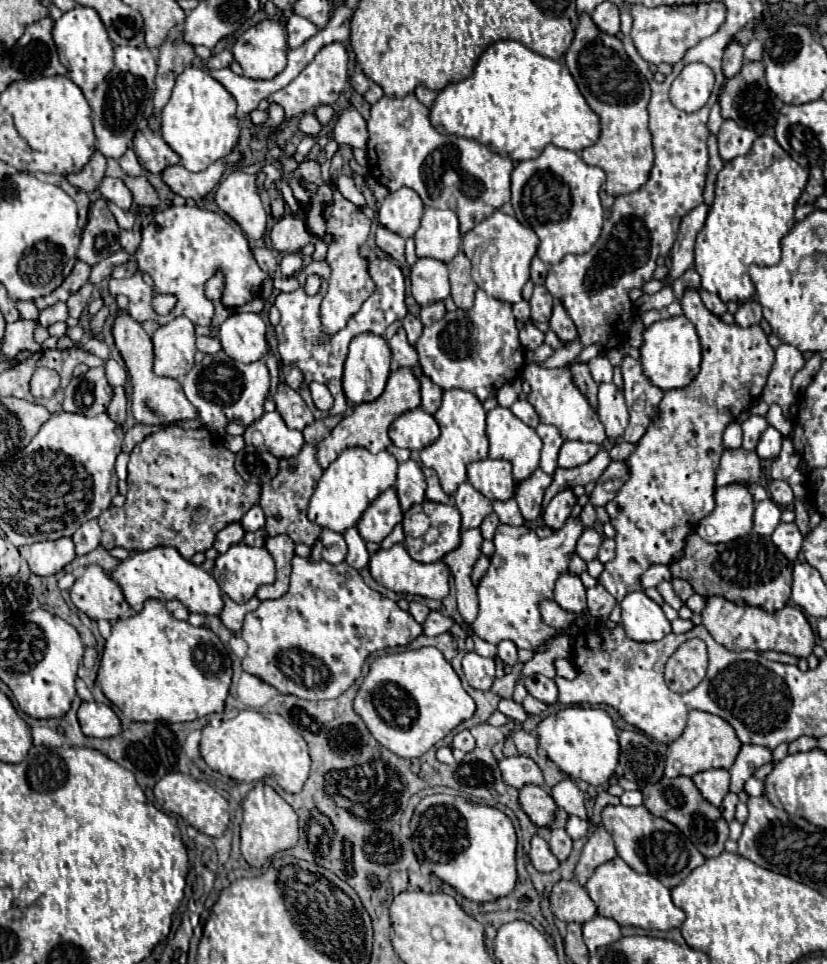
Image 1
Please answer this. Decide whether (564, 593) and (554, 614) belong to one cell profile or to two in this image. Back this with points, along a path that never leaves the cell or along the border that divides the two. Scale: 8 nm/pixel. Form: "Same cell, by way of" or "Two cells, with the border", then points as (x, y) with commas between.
Two cells, with the border (553, 600), (556, 601), (556, 603), (558, 603), (558, 605), (560, 605), (560, 607), (564, 609), (564, 611), (580, 615)

